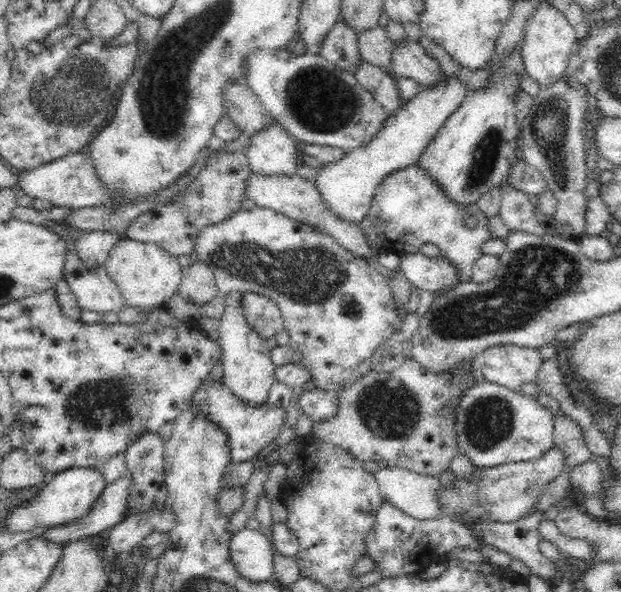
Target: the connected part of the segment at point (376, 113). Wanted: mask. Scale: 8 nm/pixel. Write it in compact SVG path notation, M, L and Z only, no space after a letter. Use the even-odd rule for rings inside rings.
M285 48L256 50L245 57L245 67L245 81L265 109L296 140L305 143L342 147L348 152L369 143L390 115L351 72L338 68L317 52L298 55Z

